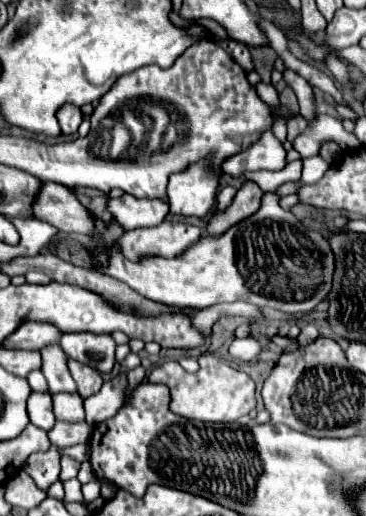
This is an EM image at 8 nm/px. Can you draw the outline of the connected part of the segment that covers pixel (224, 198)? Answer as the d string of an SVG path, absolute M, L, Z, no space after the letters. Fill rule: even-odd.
M223 187L221 189L221 193L217 195L217 199L219 199L219 203L217 203L217 209L225 209L231 201L233 201L233 197L235 197L235 193L237 193L237 189L235 187Z

